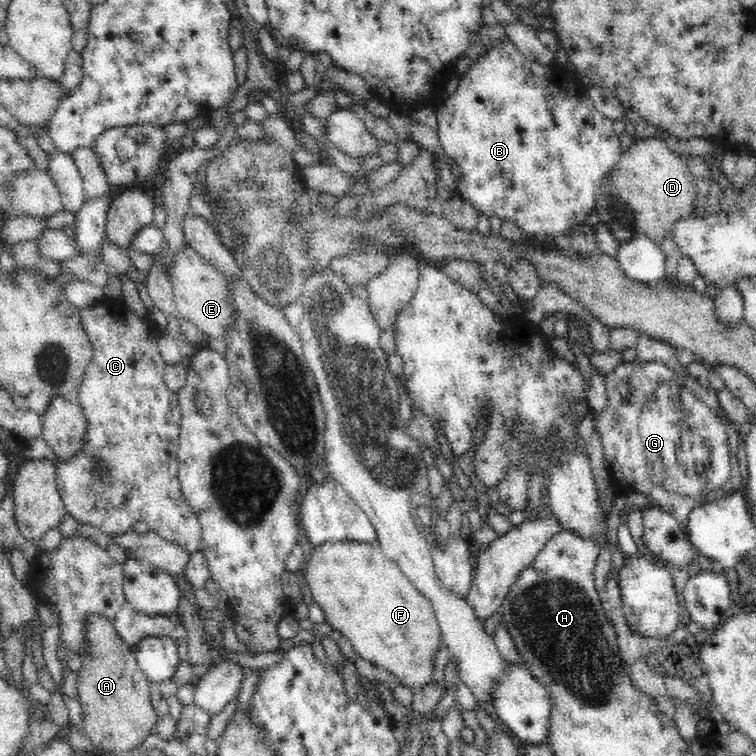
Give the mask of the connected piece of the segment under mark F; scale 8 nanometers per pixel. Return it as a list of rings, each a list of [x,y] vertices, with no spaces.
[[[344,542],[320,546],[311,551],[306,563],[303,577],[313,599],[321,607],[327,623],[351,642],[357,656],[396,674],[412,690],[432,683],[432,660],[440,650],[440,639],[443,638],[433,604],[405,577],[393,559],[386,558],[379,545]]]

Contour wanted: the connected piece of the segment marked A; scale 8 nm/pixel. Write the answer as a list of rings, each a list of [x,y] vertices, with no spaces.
[[[94,617],[90,622],[88,622],[88,639],[89,645],[85,648],[85,653],[82,653],[79,658],[82,661],[81,668],[76,674],[78,674],[79,679],[77,680],[77,694],[79,701],[81,702],[81,710],[83,712],[83,730],[86,737],[90,738],[95,749],[99,752],[119,752],[119,751],[132,751],[143,745],[144,740],[148,738],[154,730],[156,730],[157,722],[159,721],[159,716],[157,711],[151,702],[150,698],[150,685],[147,676],[141,671],[138,666],[134,651],[130,650],[130,647],[118,637],[118,633],[114,630],[114,625],[110,624],[110,621],[106,620],[106,617]]]

